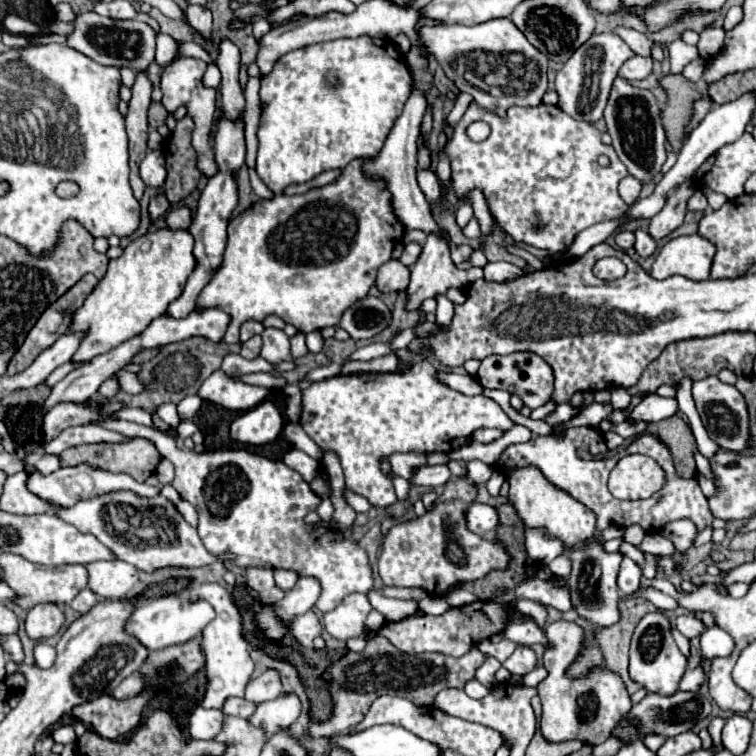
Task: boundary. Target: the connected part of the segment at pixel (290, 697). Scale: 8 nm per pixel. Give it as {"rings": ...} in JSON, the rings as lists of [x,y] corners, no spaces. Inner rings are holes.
{"rings":[[[282,694],[276,700],[258,704],[258,710],[248,718],[254,726],[262,726],[268,734],[290,726],[302,712],[302,702],[296,694]]]}

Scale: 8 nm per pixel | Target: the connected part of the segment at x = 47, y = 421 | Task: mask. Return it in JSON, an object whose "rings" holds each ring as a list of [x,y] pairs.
{"rings":[[[56,404],[46,416],[44,416],[44,442],[52,440],[56,434],[60,434],[68,426],[80,426],[80,424],[90,424],[94,420],[104,420],[108,416],[100,416],[94,410],[82,408],[78,404]]]}

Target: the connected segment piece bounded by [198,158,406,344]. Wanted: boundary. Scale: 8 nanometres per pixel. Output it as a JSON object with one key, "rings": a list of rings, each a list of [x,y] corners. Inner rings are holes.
{"rings":[[[354,158],[336,178],[336,182],[322,188],[312,188],[306,194],[280,194],[260,200],[230,220],[222,268],[218,268],[214,280],[210,280],[210,284],[198,296],[200,308],[220,306],[232,316],[224,336],[226,344],[240,342],[238,330],[244,320],[264,320],[270,314],[280,316],[286,324],[292,324],[302,334],[338,326],[342,312],[350,308],[350,304],[366,298],[368,290],[374,286],[376,270],[380,264],[390,260],[392,250],[404,238],[406,228],[394,214],[386,180],[366,176],[366,172],[362,172],[362,164],[366,164],[366,158]]]}

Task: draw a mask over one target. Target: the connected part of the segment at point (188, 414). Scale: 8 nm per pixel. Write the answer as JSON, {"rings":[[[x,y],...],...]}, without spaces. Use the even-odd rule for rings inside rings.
{"rings":[[[198,394],[180,400],[180,404],[178,404],[178,416],[180,416],[180,420],[182,420],[182,418],[190,418],[190,420],[192,420],[194,414],[198,412],[200,404],[202,404],[202,398],[200,398]]]}

